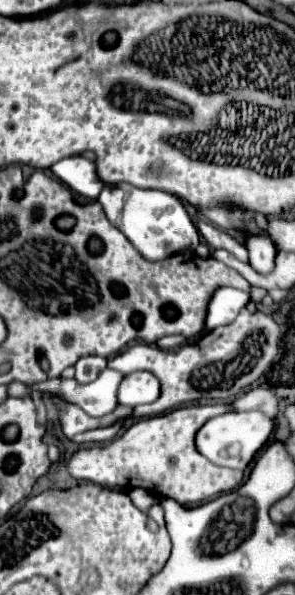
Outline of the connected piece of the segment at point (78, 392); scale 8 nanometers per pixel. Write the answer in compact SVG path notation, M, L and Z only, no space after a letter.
M105 369L93 383L81 385L77 379L65 379L65 377L55 377L49 381L41 381L35 385L29 385L29 391L39 391L41 395L51 395L51 397L61 397L67 403L73 403L81 407L85 413L91 417L101 417L113 411L117 405L117 387L123 379L123 373Z

